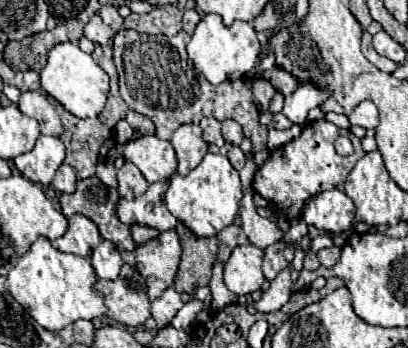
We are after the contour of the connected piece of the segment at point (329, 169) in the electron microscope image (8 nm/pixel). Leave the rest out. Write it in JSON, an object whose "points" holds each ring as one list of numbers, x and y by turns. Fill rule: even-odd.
{"points":[[316,120,316,122,308,122,300,134,300,138,284,144,282,148,270,152,268,160,258,168,252,188,268,198,282,216,286,216,288,220,294,220,300,216,304,204,308,202,308,198,312,198,318,192,336,188,336,184,342,184,348,176,348,172,354,168,356,160,360,160,366,152,360,146,360,138,356,138,350,130,338,128,334,124,330,124,328,120],[344,134,352,140,354,144,354,154,352,156,340,156,334,150,334,140]]}

